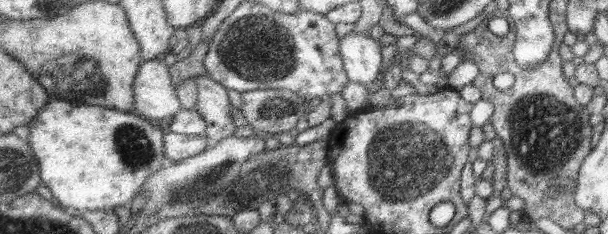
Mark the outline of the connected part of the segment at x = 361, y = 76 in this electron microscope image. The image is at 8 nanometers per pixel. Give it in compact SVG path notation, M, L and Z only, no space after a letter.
M350 32L339 38L338 51L348 80L357 84L367 84L380 78L381 46L366 34Z

